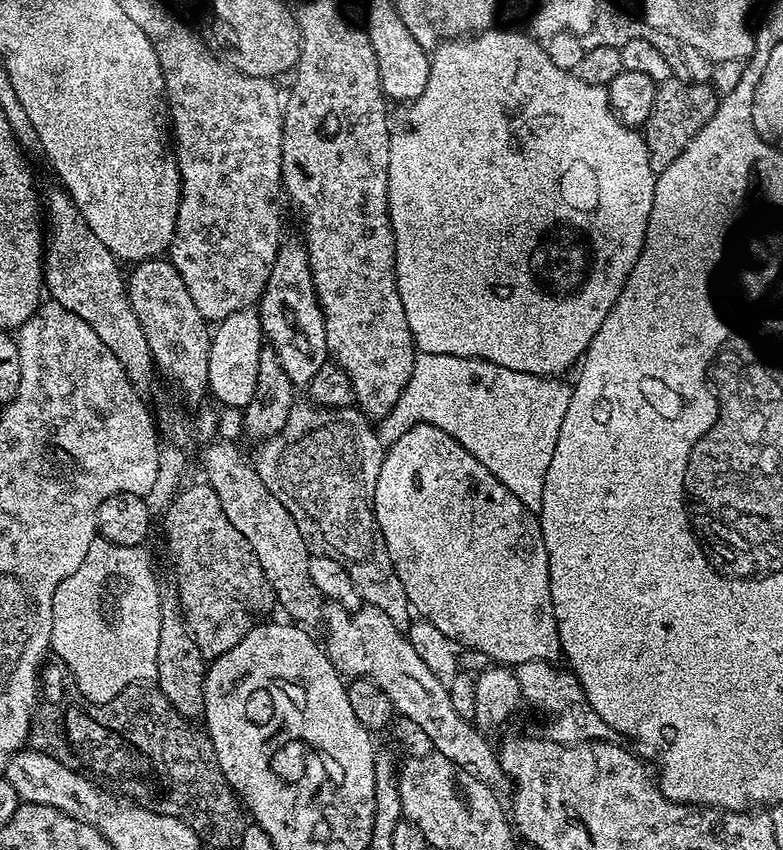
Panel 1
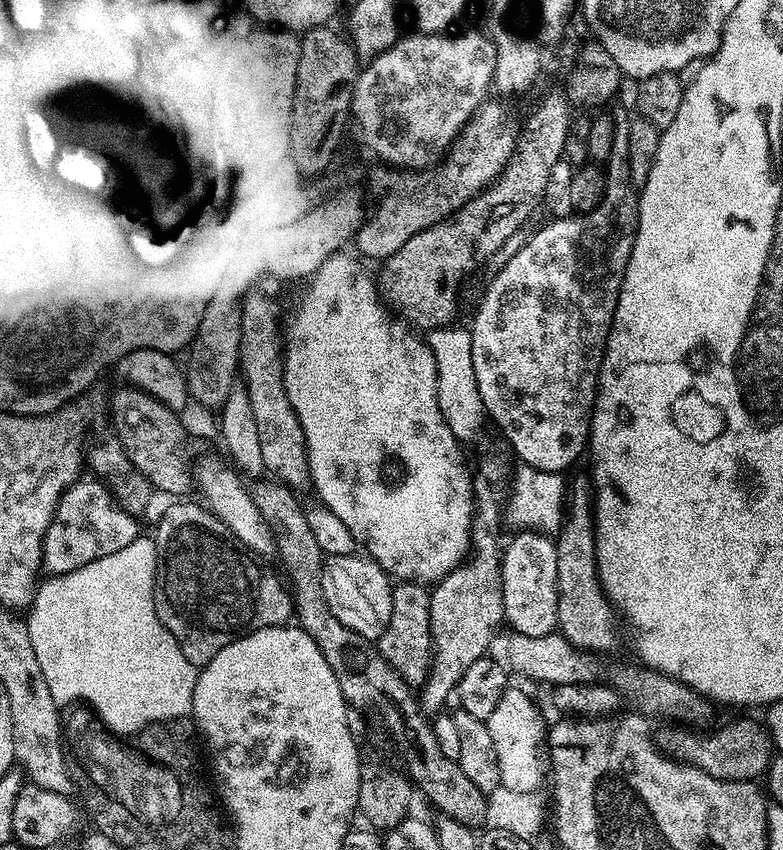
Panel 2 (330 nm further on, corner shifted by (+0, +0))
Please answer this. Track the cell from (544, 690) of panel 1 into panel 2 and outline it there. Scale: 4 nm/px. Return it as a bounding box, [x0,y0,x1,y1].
[485,686,546,792]

